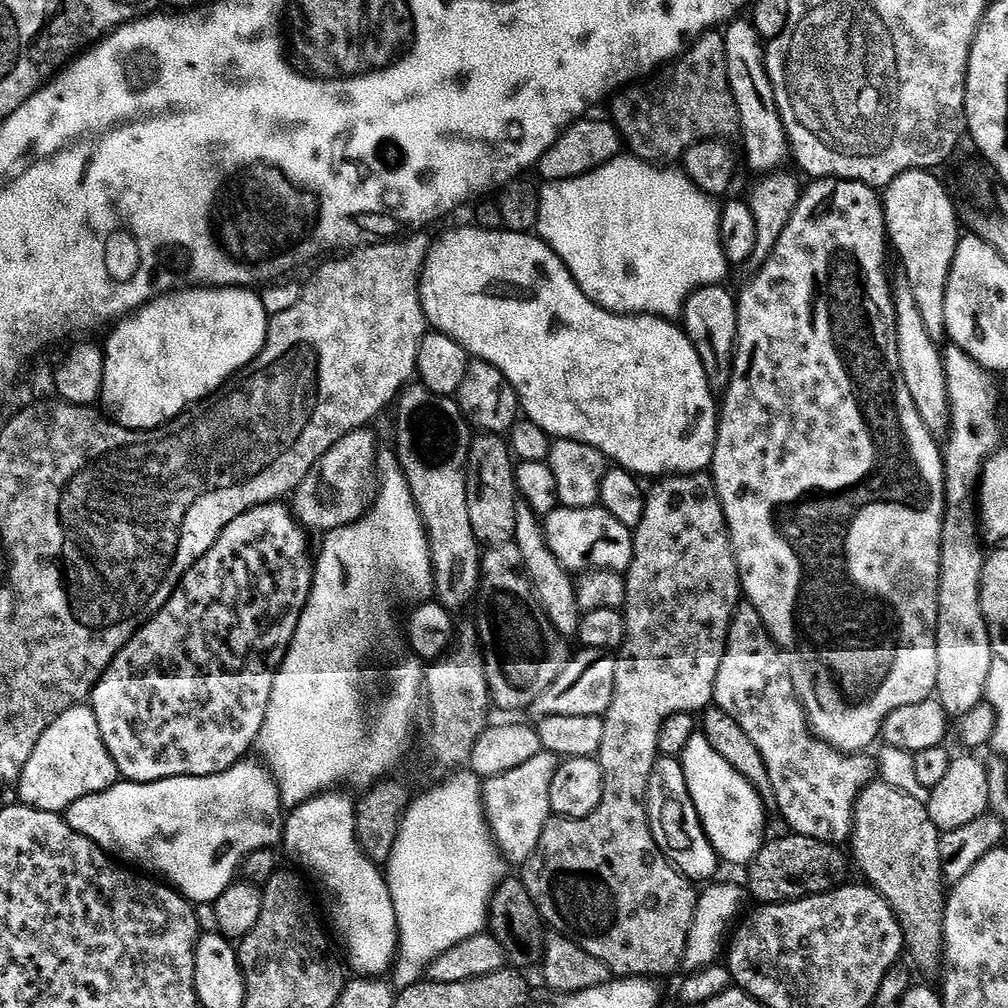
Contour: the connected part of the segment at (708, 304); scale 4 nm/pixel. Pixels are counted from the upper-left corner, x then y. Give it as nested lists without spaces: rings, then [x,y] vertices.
[[[718,283],[695,288],[688,296],[682,313],[684,333],[692,340],[694,350],[698,350],[698,358],[702,358],[706,378],[716,390],[727,389],[732,377],[732,360],[736,356],[737,297],[733,293],[731,296],[724,287],[723,283]]]

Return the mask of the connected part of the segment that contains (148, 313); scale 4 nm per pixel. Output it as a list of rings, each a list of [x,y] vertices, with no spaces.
[[[188,286],[183,290],[157,295],[143,308],[133,311],[123,320],[116,321],[107,333],[108,341],[102,345],[102,404],[109,408],[107,411],[111,419],[133,432],[163,428],[189,408],[219,392],[241,368],[248,367],[255,360],[266,342],[269,319],[270,315],[263,308],[261,293],[252,288]]]

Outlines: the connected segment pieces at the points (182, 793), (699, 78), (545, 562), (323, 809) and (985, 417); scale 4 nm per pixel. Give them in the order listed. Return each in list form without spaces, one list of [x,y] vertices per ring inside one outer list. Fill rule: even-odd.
[[[238,763],[217,776],[166,778],[153,784],[117,782],[105,792],[78,798],[78,802],[67,808],[66,819],[76,832],[90,838],[105,852],[112,854],[117,848],[122,855],[153,868],[148,869],[153,873],[161,872],[156,874],[192,901],[193,905],[212,906],[237,879],[244,861],[263,849],[264,792],[273,792],[278,785],[263,763],[248,763]]]
[[[709,30],[695,41],[687,50],[680,53],[675,60],[663,65],[655,74],[649,75],[643,82],[633,83],[631,86],[625,87],[623,90],[617,91],[611,97],[612,116],[611,123],[616,125],[616,129],[620,132],[623,143],[626,145],[627,151],[633,156],[637,156],[639,160],[646,160],[649,164],[667,165],[669,162],[676,162],[683,157],[685,150],[690,146],[700,143],[702,140],[711,140],[713,138],[729,138],[735,137],[740,131],[740,119],[738,118],[738,106],[734,102],[734,94],[730,90],[730,78],[726,74],[726,46],[724,45],[723,35],[719,31]]]
[[[527,506],[517,507],[514,543],[518,546],[518,550],[522,550],[524,572],[532,582],[537,600],[544,607],[545,617],[560,631],[561,636],[575,637],[580,631],[582,613],[576,601],[576,586],[573,577],[560,565],[558,558],[549,550],[541,517],[537,516],[535,512],[531,512]]]
[[[321,794],[293,807],[292,816],[290,812],[284,826],[282,844],[296,855],[299,867],[317,891],[322,891],[328,906],[327,919],[344,943],[355,975],[380,978],[398,959],[394,902],[385,873],[360,845],[356,832],[356,804],[344,796],[332,795],[336,794]]]
[[[949,347],[949,352],[943,353],[944,370],[948,379],[948,407],[950,409],[950,431],[947,433],[948,448],[943,449],[944,483],[946,485],[946,500],[953,507],[965,507],[968,497],[973,497],[974,487],[979,479],[988,457],[1001,447],[1000,424],[996,421],[996,384],[993,373],[980,367],[973,357],[968,356],[961,348]]]

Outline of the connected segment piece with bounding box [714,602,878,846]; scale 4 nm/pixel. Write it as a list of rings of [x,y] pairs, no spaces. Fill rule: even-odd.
[[[747,602],[736,607],[732,615],[732,625],[728,631],[728,645],[722,658],[722,666],[718,666],[716,679],[715,707],[722,709],[750,737],[750,742],[758,746],[758,754],[762,754],[762,762],[766,762],[766,770],[770,774],[770,783],[776,795],[775,807],[780,807],[784,820],[797,836],[814,838],[827,844],[844,846],[852,839],[856,799],[867,784],[873,783],[878,772],[878,764],[865,754],[849,754],[833,748],[831,744],[813,735],[804,712],[804,703],[796,692],[792,681],[790,665],[785,653],[776,645],[772,635],[764,627],[758,610]]]

